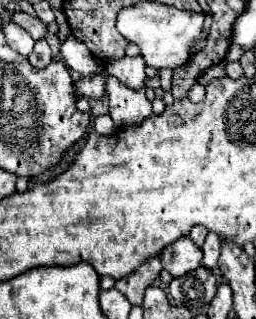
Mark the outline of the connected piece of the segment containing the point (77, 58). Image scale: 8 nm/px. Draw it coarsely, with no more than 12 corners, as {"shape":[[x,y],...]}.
{"shape":[[75,36],[61,44],[61,58],[81,76],[93,76],[103,66]]}

